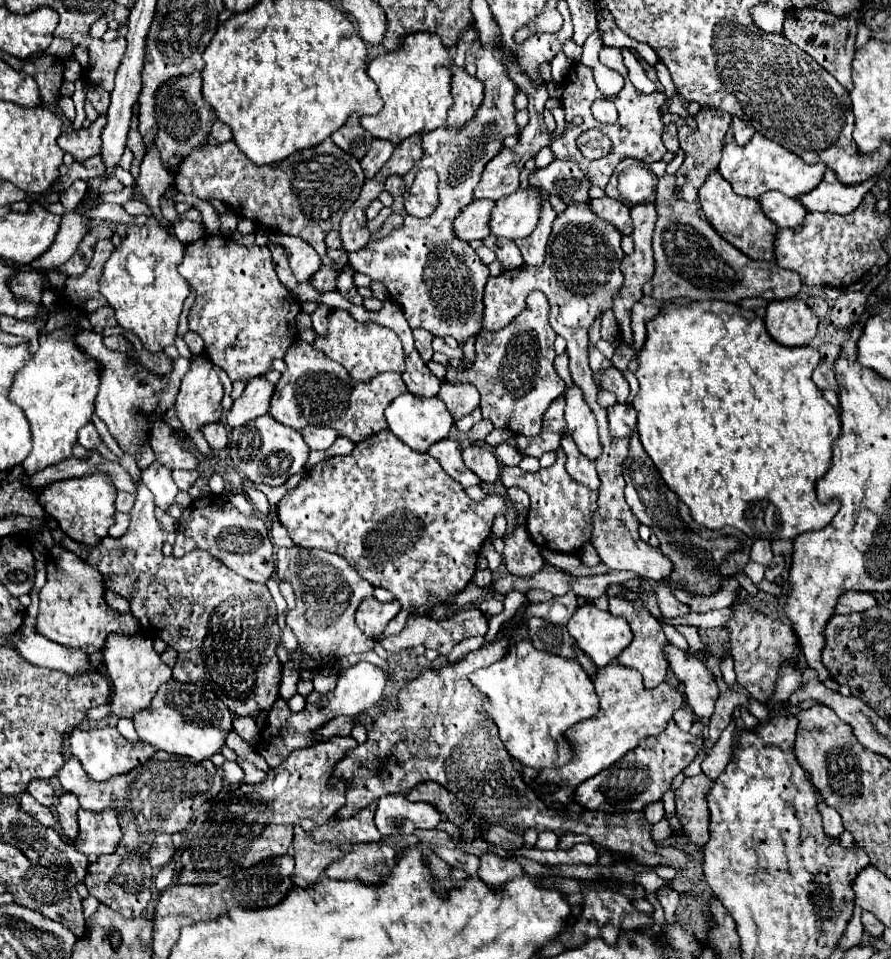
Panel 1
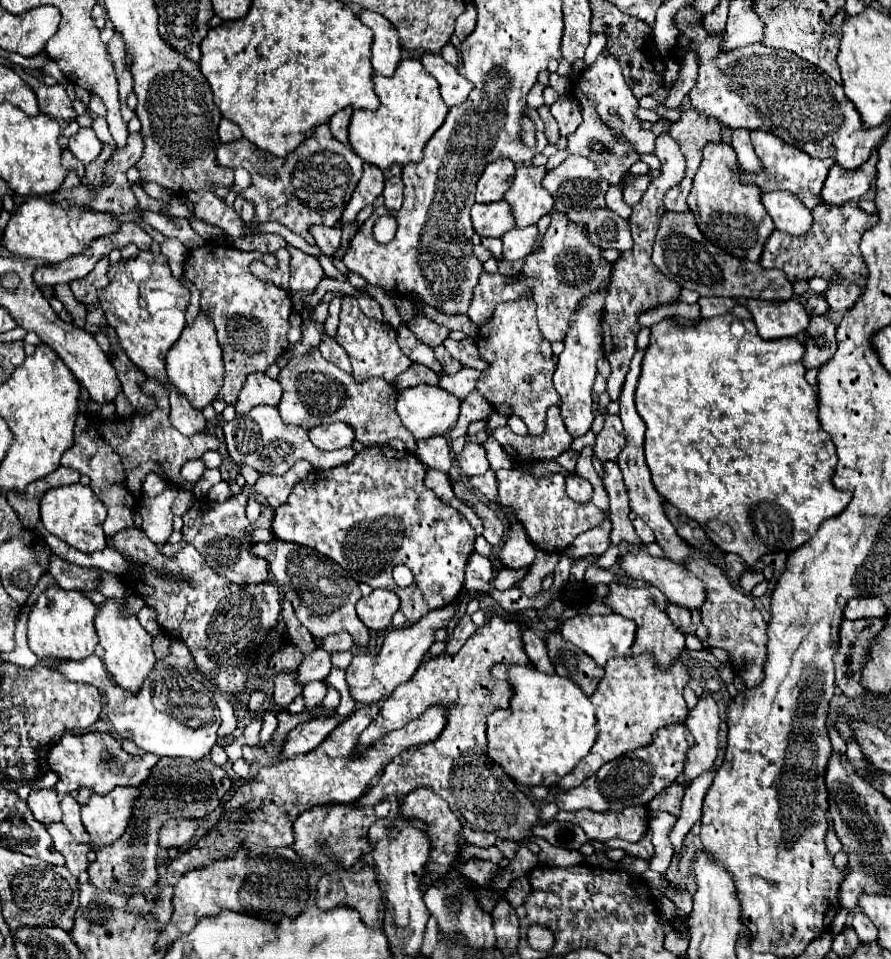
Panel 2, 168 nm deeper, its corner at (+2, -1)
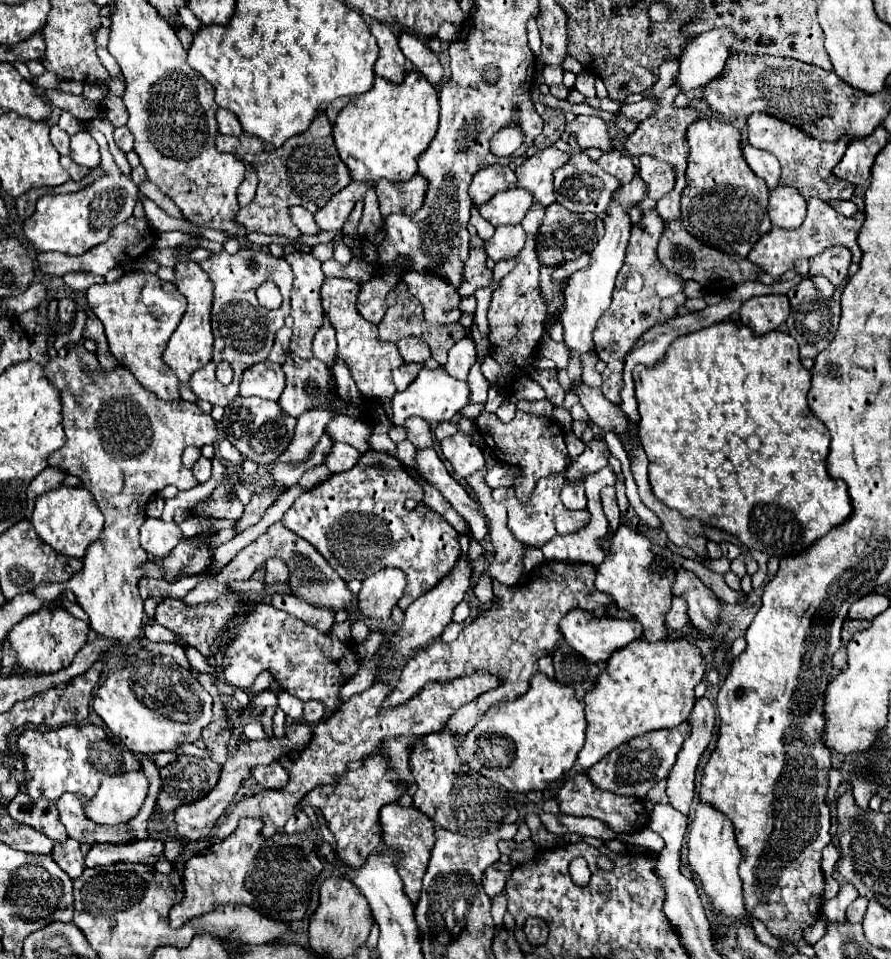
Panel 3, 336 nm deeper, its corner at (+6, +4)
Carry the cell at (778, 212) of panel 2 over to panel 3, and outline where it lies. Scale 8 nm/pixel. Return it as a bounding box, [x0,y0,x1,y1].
[769,185,807,229]

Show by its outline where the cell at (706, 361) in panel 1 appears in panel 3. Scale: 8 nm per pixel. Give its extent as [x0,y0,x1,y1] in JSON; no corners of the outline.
[633,321,851,557]

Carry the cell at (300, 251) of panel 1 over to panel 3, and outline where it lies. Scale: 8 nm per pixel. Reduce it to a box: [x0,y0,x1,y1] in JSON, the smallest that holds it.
[287,251,324,359]

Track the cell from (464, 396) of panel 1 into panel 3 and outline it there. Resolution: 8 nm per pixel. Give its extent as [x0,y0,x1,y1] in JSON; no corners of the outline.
[445,337,475,381]

